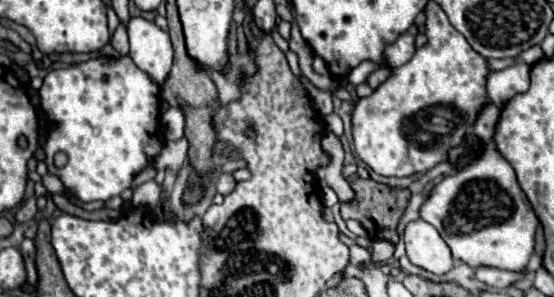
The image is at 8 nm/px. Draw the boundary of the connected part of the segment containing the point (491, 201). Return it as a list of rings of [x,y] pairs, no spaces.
[[[486,102],[476,118],[474,132],[488,140],[488,148],[478,160],[460,168],[456,174],[442,178],[442,182],[432,188],[430,196],[420,206],[420,218],[440,232],[442,240],[450,246],[454,260],[460,260],[472,268],[488,266],[520,272],[534,254],[538,218],[516,182],[514,168],[490,142],[498,116],[500,108]]]

